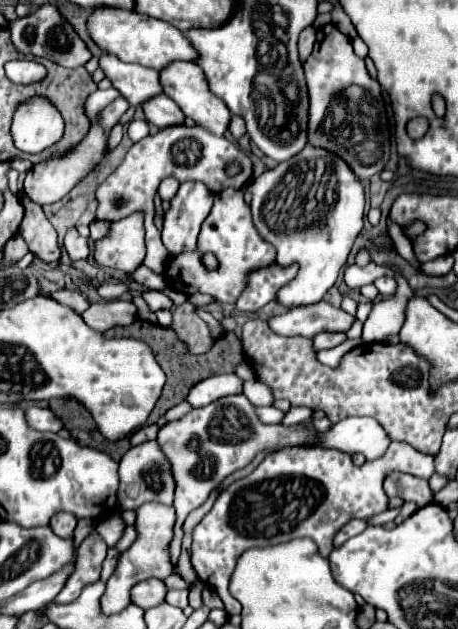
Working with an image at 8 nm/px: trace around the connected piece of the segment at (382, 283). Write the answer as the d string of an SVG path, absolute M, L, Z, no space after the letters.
M383 276L383 278L377 278L373 282L379 290L379 294L385 294L385 296L391 296L395 293L395 279L391 276Z

